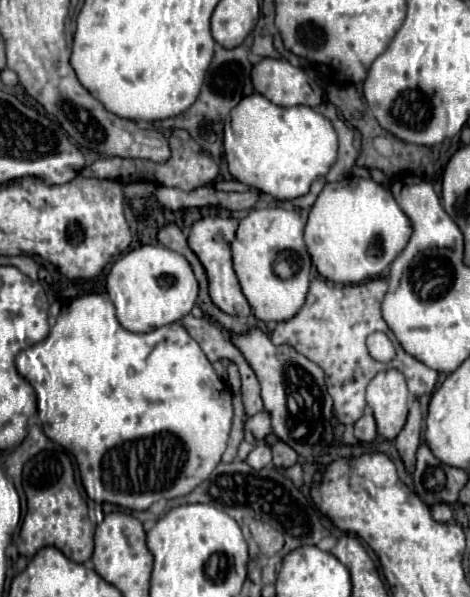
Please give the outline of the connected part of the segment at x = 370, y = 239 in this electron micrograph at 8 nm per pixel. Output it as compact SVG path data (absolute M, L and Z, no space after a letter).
M346 178L342 186L324 186L310 210L304 240L312 262L324 278L336 284L358 284L388 268L404 250L410 232L410 220L388 188L366 178Z

